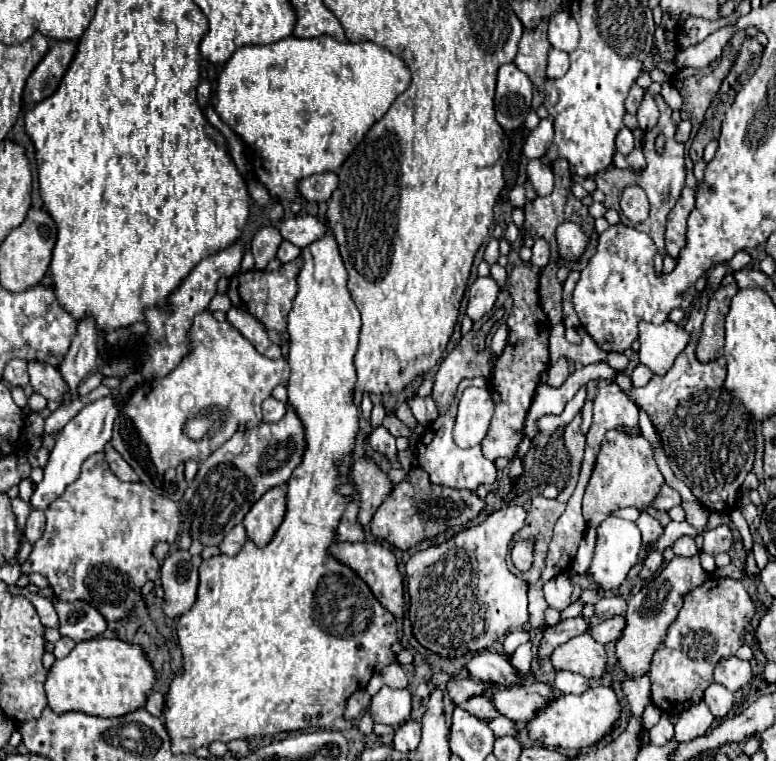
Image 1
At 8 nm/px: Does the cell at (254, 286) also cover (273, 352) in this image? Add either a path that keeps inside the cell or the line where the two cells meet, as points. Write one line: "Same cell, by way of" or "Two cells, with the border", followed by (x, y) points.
Two cells, with the border (231, 307), (246, 310), (246, 312), (255, 316), (265, 326), (270, 340), (274, 344), (281, 346)

